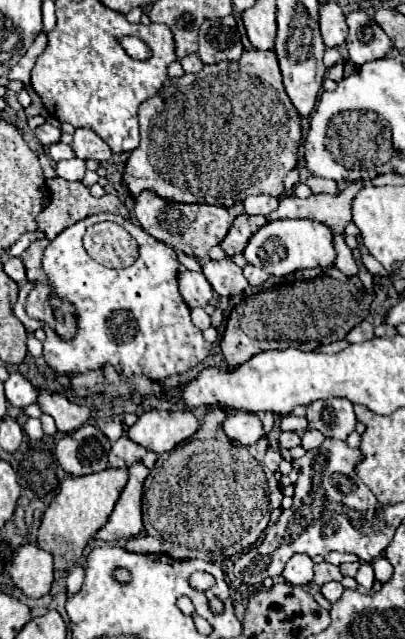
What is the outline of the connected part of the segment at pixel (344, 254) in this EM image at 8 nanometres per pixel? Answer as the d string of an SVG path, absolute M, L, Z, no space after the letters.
M346 234L334 236L334 248L336 248L336 254L338 254L338 258L334 262L336 268L346 276L356 276L358 274L358 262L356 262L352 250L346 244Z

